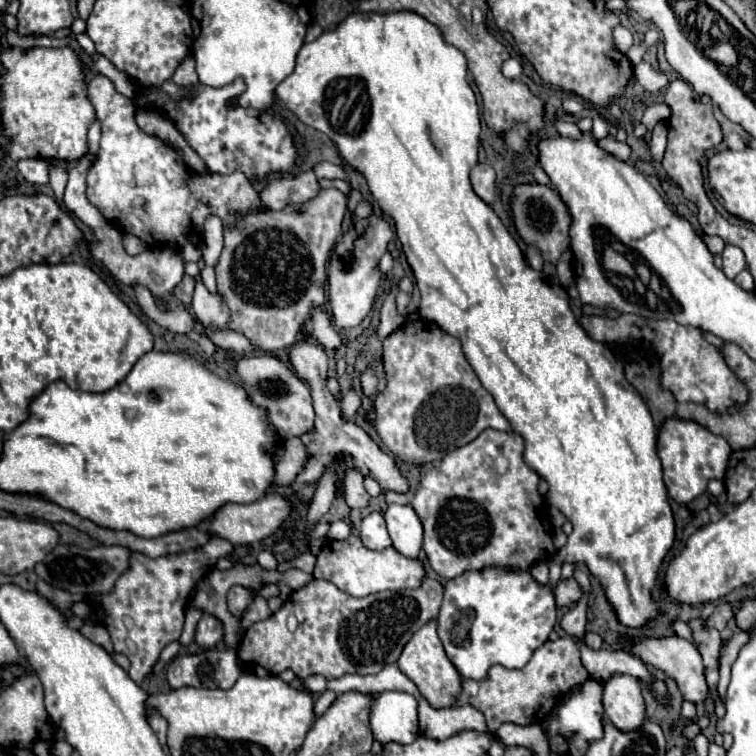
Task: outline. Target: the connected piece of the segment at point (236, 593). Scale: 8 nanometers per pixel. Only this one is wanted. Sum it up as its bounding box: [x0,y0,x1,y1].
[227,585,253,615]

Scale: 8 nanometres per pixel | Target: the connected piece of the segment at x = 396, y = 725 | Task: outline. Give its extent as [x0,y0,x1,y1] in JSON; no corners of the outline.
[371,691,419,745]

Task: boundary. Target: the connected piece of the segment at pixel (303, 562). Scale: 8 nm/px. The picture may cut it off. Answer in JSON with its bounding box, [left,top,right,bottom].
[279,553,315,573]

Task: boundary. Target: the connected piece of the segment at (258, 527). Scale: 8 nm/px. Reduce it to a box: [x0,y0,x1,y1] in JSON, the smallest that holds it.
[211,493,293,545]

